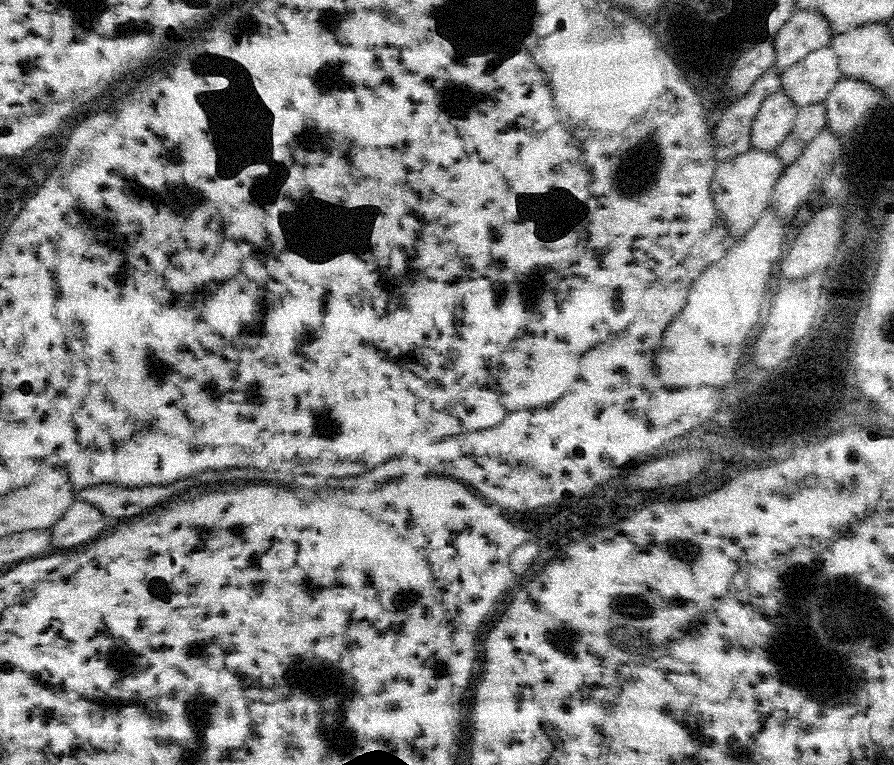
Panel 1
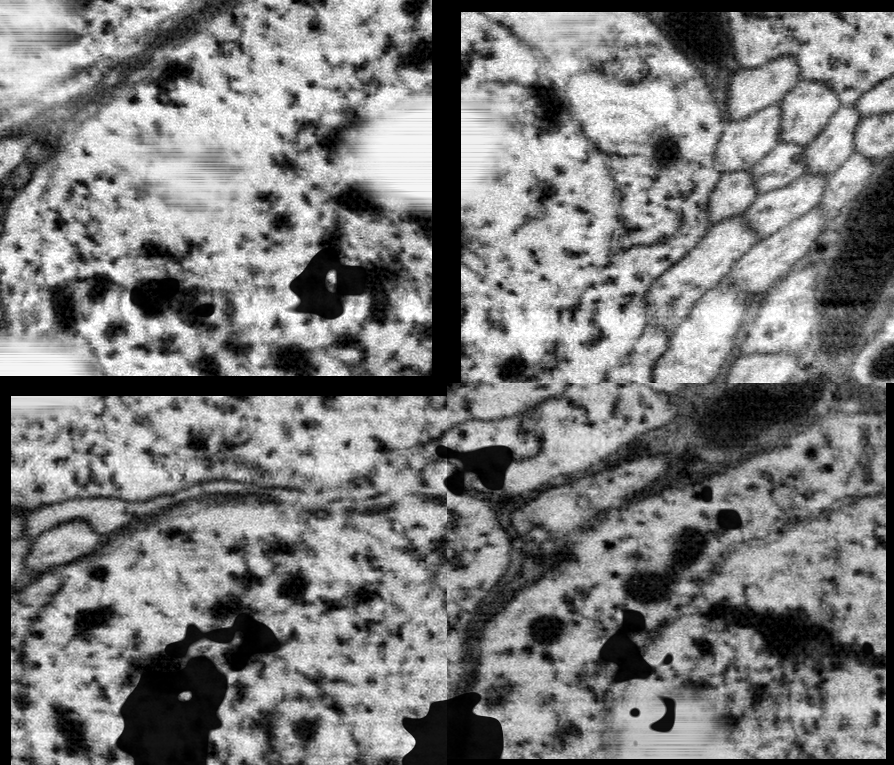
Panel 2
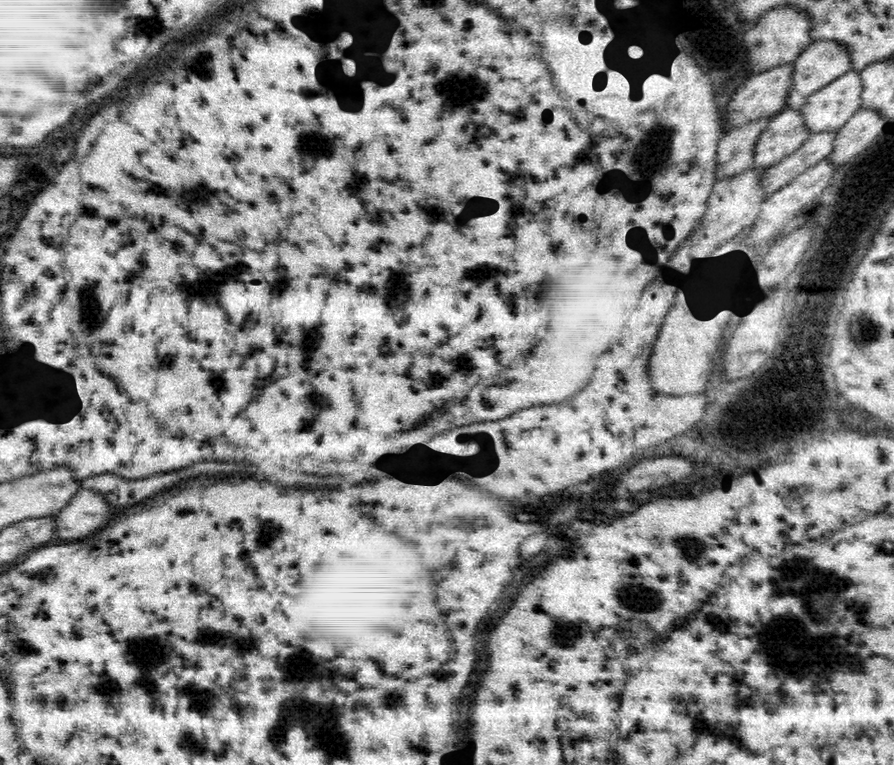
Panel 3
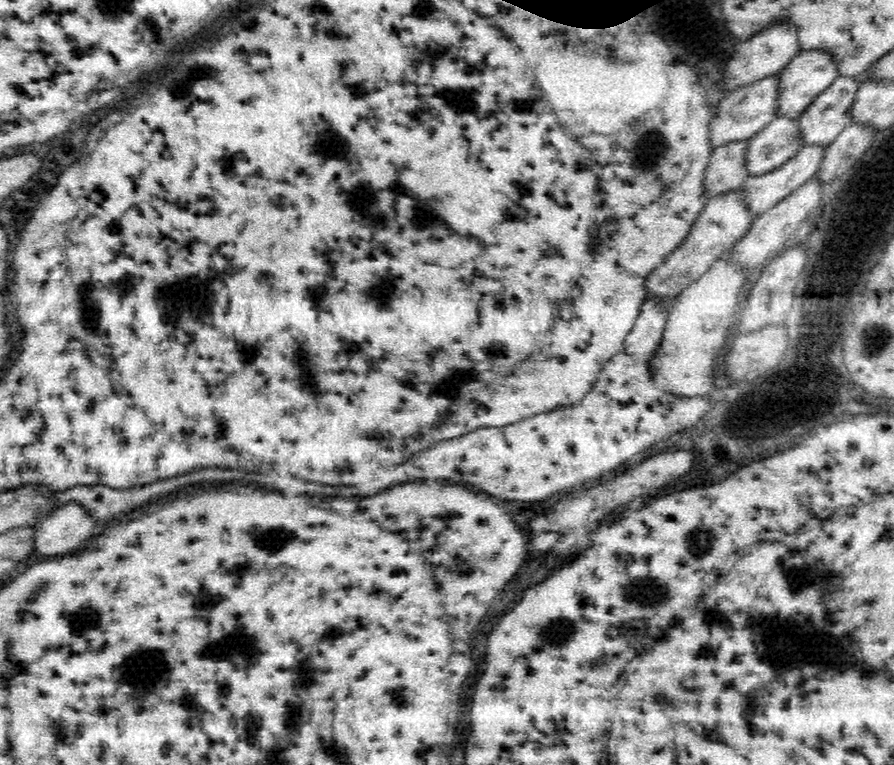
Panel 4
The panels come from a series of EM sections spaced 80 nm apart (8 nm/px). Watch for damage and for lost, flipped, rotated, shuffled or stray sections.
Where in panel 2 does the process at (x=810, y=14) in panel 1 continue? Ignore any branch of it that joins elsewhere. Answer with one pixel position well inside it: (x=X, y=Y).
(x=806, y=110)

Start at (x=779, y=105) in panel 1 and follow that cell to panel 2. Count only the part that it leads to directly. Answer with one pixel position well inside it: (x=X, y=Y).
(x=787, y=163)

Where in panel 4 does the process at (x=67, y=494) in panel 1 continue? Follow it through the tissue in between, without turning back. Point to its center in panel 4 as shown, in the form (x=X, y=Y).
(x=23, y=507)

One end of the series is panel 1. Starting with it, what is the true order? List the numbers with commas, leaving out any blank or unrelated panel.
1, 3, 4, 2

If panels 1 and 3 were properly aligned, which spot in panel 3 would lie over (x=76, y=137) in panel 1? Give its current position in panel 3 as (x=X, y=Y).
(x=88, y=134)

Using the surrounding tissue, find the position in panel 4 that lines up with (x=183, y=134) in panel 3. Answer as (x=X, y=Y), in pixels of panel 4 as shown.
(x=188, y=138)

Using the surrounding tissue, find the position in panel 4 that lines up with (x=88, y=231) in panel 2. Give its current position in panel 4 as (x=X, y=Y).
(x=112, y=233)

